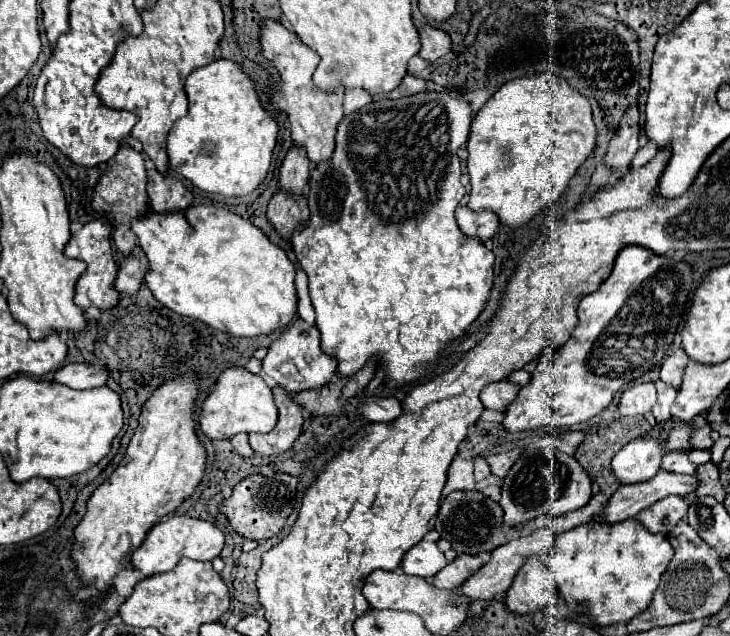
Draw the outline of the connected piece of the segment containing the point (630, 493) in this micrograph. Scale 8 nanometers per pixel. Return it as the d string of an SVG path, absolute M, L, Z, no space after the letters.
M657 473L657 477L637 483L637 485L621 485L615 495L605 505L605 511L601 519L607 523L625 521L629 517L635 517L641 509L651 507L659 499L665 499L669 495L691 495L699 487L699 479L695 475L679 475L679 473Z

